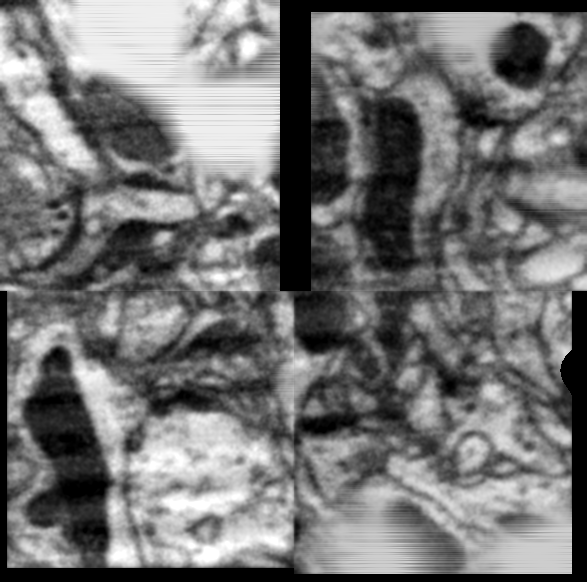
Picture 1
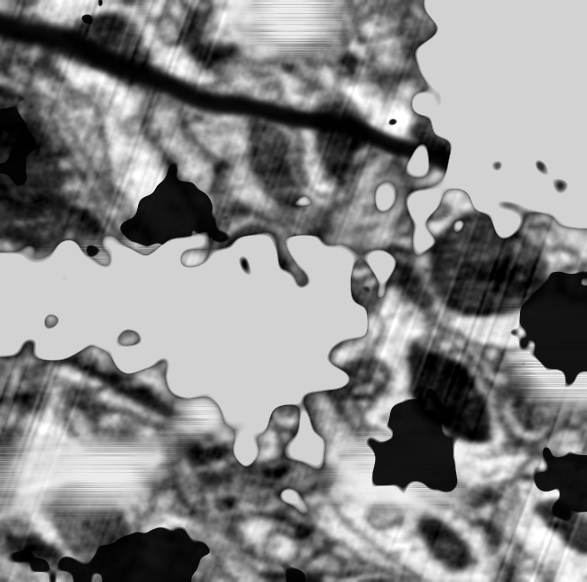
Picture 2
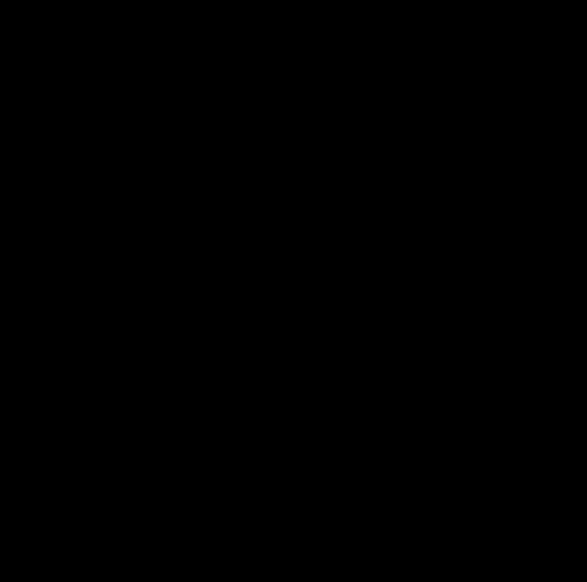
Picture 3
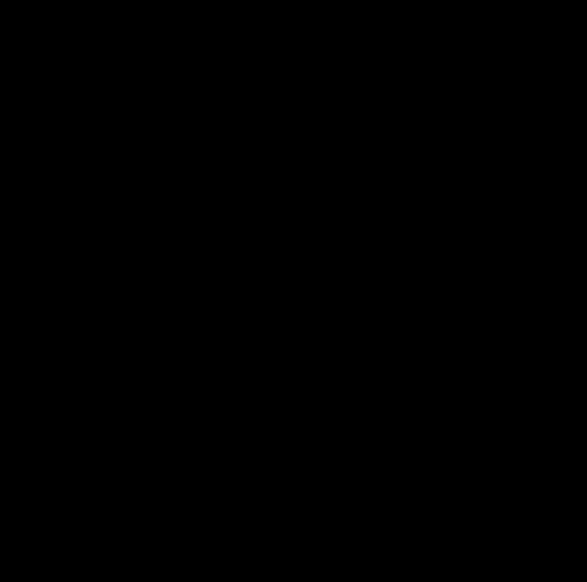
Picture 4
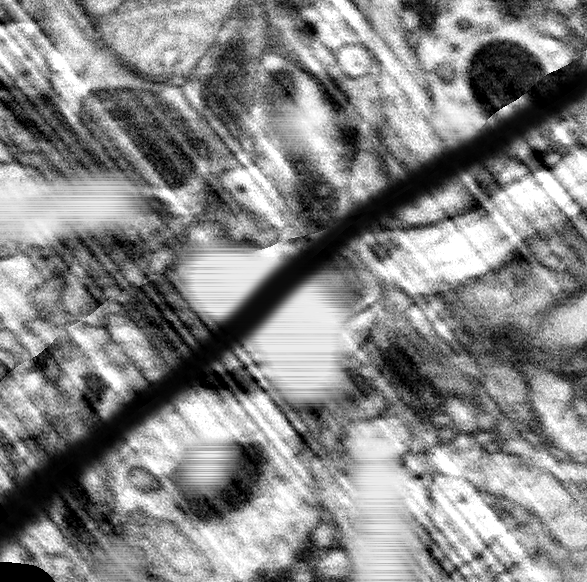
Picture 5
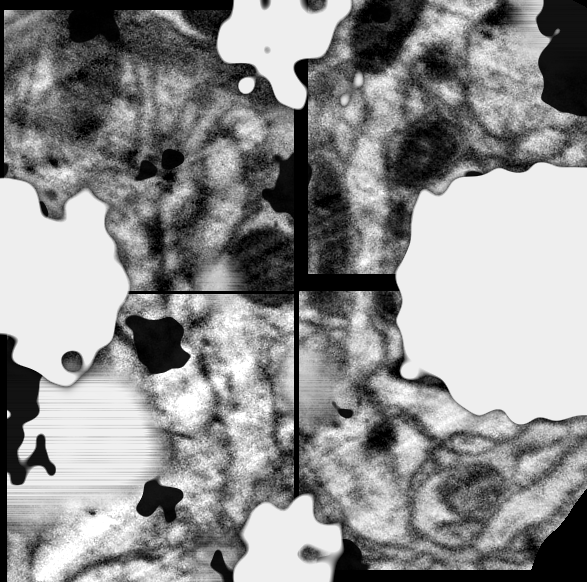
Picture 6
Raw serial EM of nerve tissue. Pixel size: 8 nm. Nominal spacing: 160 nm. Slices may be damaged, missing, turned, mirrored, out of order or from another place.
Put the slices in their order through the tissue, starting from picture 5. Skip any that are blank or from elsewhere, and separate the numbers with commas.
5, 1, 2, 6

